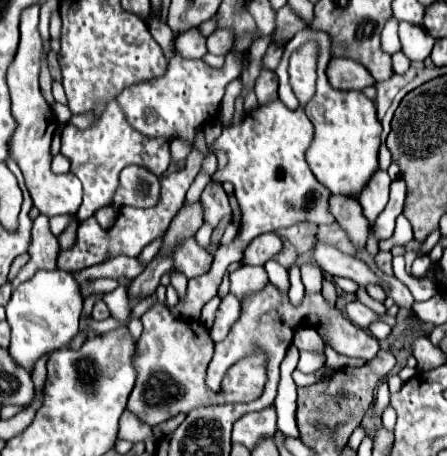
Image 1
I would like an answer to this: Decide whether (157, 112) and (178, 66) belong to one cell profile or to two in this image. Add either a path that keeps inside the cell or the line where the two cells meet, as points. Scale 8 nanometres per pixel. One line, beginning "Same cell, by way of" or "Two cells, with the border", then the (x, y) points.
Same cell, by way of (169, 90)

